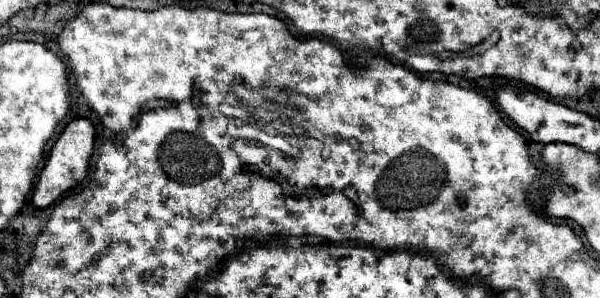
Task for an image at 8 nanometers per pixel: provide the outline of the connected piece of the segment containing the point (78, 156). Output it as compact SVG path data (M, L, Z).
M82 118L72 120L66 126L66 130L60 134L56 144L52 146L50 160L46 162L46 168L40 174L40 180L38 180L34 196L32 196L34 206L46 208L52 202L56 202L66 190L70 190L72 184L82 182L86 178L86 172L88 172L88 162L90 162L92 150L94 150L94 126L90 126L90 120L86 120L86 118L84 120Z

